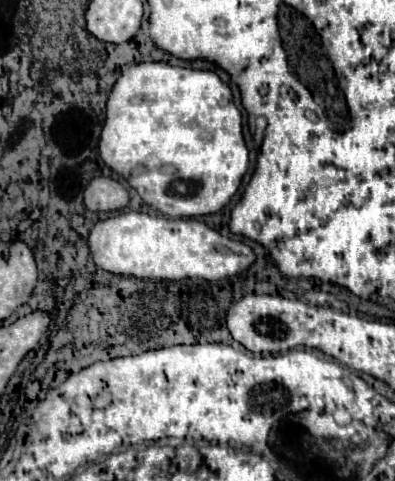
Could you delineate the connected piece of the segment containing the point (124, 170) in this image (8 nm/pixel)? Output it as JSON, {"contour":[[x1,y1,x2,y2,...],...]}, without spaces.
{"contour":[[164,63,132,65,120,75,108,97,106,123,98,145,100,157,140,193,144,203,168,217,218,213,230,203,250,165,242,135,242,113,232,99,230,87,214,71]]}

